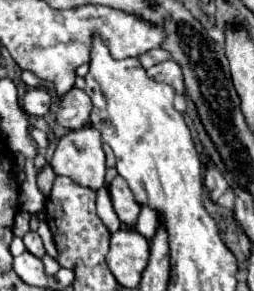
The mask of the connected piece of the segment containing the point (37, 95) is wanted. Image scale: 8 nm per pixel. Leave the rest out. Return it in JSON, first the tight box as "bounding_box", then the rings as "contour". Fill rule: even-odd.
{"bounding_box":[23,87,51,117],"contour":[[[31,87],[23,97],[23,107],[35,117],[43,117],[51,107],[51,95],[45,87]]]}

